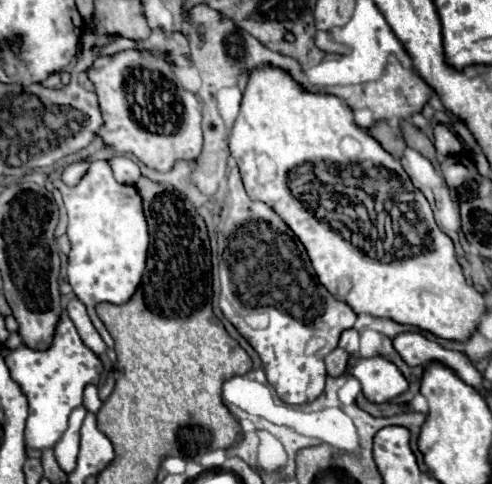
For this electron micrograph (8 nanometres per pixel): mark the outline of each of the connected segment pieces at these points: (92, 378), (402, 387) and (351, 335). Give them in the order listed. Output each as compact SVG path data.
M62 313L58 331L54 333L54 343L50 343L46 351L30 351L30 347L22 343L6 355L6 365L12 379L28 397L30 415L26 421L26 443L34 449L50 449L58 443L68 427L70 413L82 405L86 385L98 385L104 371L100 357L82 343L74 323L68 319L66 313Z
M382 357L374 359L350 359L348 373L362 383L364 395L374 403L386 403L388 399L406 391L408 383L398 367Z
M348 329L348 331L344 331L342 337L340 337L340 347L346 349L350 355L358 353L358 337L360 337L360 335L358 335L356 329Z

